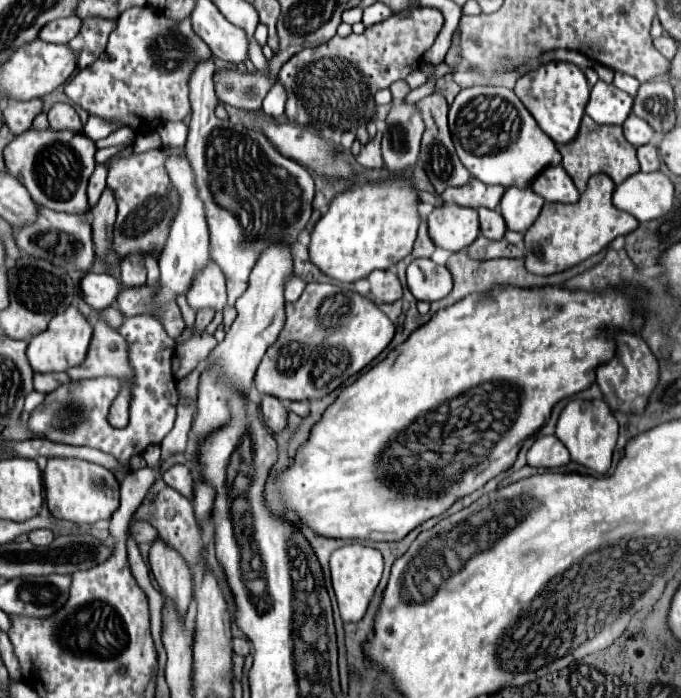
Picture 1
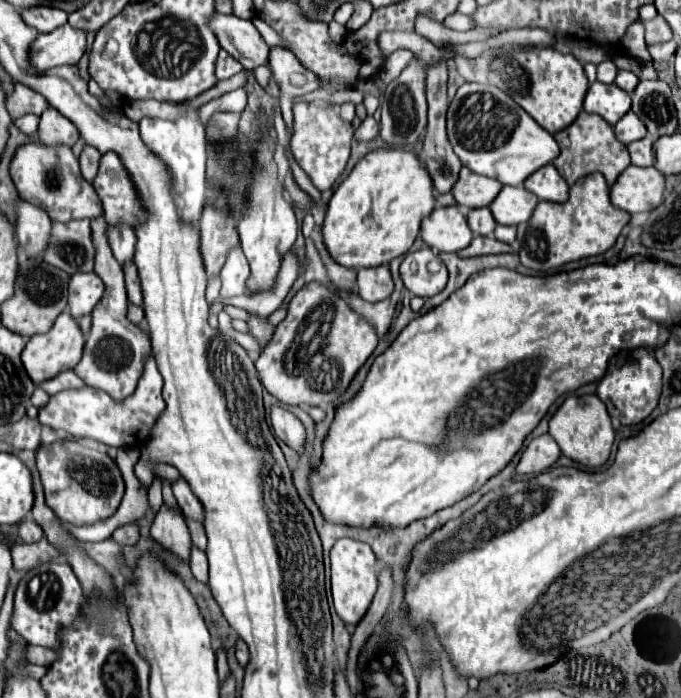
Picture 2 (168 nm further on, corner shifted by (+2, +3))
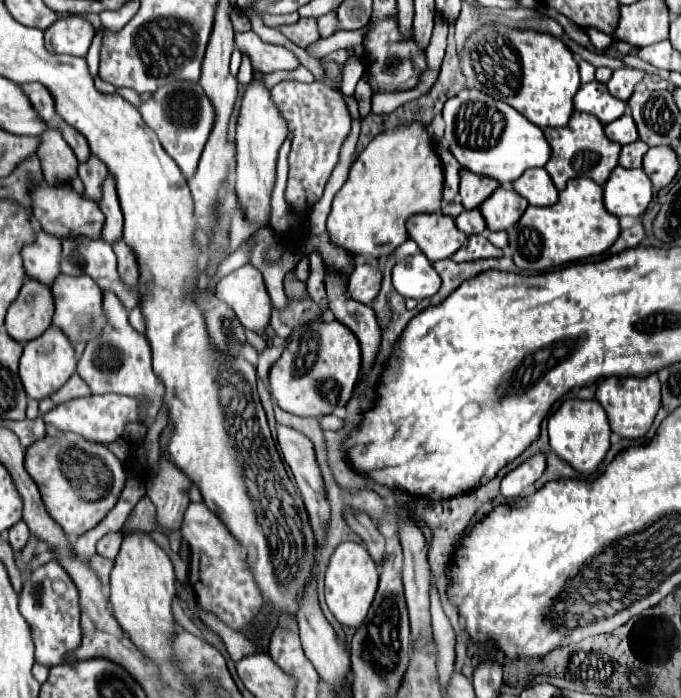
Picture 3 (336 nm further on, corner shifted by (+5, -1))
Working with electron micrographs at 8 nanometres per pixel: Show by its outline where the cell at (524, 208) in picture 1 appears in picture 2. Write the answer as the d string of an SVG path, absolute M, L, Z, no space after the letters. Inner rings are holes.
M507 188L499 192L499 196L491 202L491 212L495 220L503 226L517 226L521 222L527 222L537 206L537 196L529 192L527 188Z

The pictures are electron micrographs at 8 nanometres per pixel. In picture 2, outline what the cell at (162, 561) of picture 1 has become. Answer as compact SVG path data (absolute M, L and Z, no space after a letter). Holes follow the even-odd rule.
M161 506L161 510L157 512L157 516L153 520L153 526L151 526L151 538L165 550L173 552L179 560L189 562L191 536L189 536L187 524L179 512L169 510L167 506Z

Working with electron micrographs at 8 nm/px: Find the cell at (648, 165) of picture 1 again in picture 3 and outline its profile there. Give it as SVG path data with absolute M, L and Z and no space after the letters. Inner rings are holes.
M636 140L636 142L628 144L628 146L622 146L618 164L624 166L624 168L640 168L642 158L644 158L646 152L648 152L648 144L644 144L642 140Z

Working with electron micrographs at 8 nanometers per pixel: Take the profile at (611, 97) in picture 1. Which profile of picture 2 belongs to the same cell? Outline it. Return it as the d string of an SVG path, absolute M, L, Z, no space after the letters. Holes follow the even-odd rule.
M593 82L585 96L583 108L589 114L601 116L613 126L617 124L619 118L623 118L631 110L631 96L621 88L617 88L615 84Z

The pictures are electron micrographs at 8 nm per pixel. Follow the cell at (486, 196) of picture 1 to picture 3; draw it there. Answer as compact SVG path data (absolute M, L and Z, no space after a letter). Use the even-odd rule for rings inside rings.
M466 168L460 170L460 178L462 178L460 200L462 200L464 208L468 208L468 210L478 208L500 186L498 180L492 180L488 176L476 176L474 172L468 172Z

